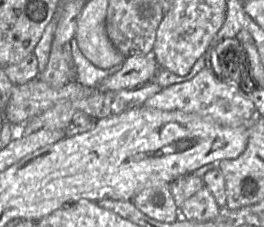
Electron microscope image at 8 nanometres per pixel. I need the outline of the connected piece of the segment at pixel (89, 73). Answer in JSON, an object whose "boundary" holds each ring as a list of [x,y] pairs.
{"boundary":[[[76,38],[69,42],[72,57],[72,79],[89,87],[97,87],[107,76],[120,70],[121,64],[103,69],[95,66],[81,52]]]}

